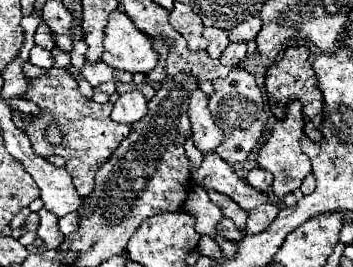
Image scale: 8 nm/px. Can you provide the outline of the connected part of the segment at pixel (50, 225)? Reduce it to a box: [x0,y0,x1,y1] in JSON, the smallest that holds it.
[37,208,65,248]

